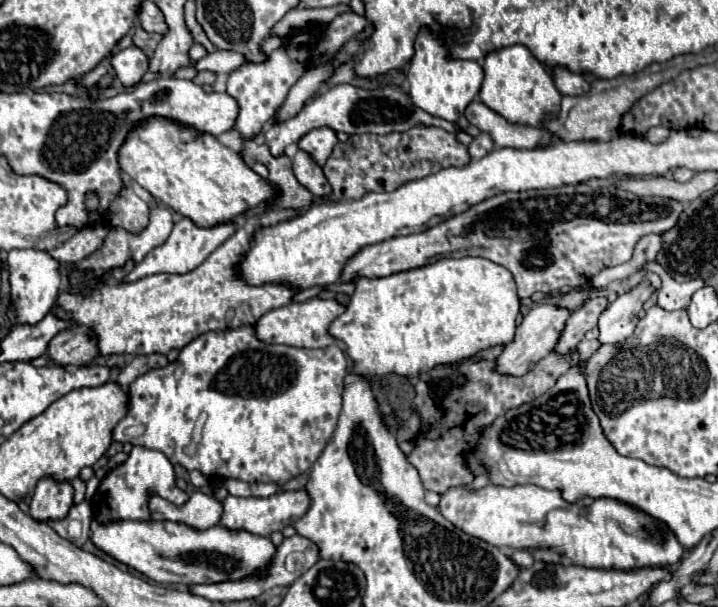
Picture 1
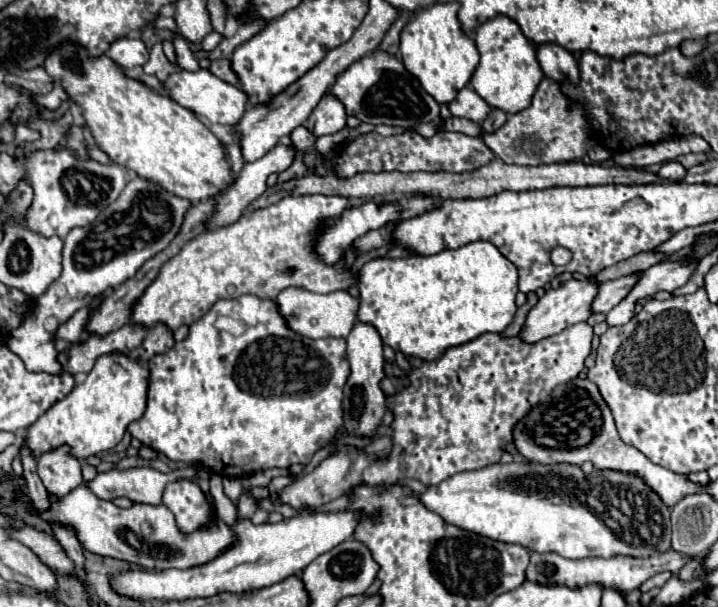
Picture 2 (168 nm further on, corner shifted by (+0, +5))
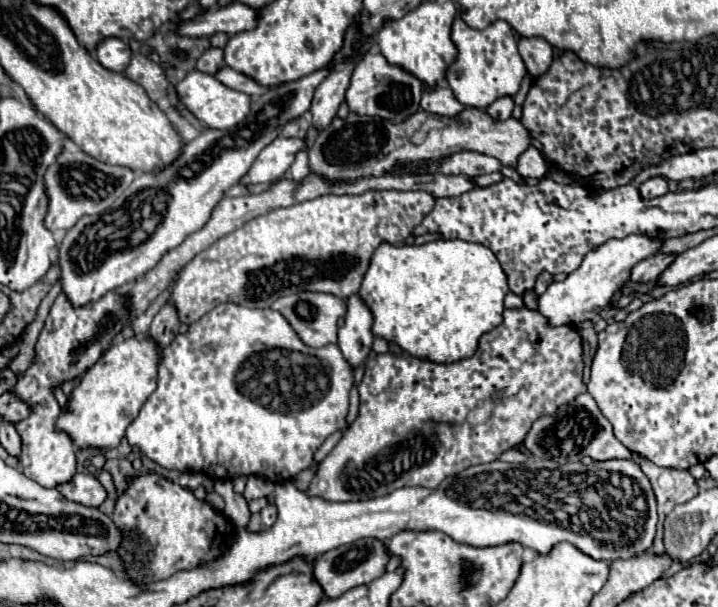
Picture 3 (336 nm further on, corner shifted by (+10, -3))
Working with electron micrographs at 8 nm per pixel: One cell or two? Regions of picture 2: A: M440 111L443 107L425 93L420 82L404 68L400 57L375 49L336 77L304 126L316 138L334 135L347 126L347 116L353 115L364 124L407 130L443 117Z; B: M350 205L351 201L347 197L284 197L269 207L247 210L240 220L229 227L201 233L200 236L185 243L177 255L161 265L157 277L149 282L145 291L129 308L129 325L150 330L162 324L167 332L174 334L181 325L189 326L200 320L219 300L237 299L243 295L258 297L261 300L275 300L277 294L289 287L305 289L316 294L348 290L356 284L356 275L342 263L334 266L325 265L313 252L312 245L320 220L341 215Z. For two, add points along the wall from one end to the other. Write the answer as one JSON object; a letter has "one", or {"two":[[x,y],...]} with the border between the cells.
{"A":{"two":[[327,92],[344,107],[347,115]]},"B":"one"}

